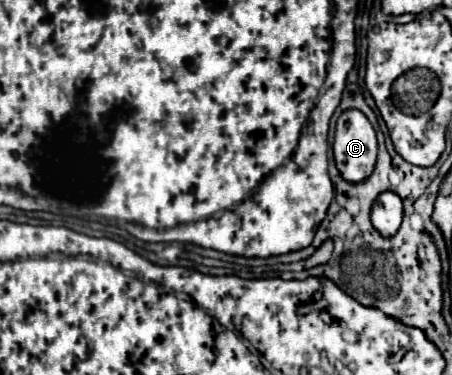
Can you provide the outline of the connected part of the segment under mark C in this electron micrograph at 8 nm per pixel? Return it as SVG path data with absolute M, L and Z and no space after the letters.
M344 110L336 122L334 160L348 182L366 180L376 164L376 132L368 118L356 110Z

